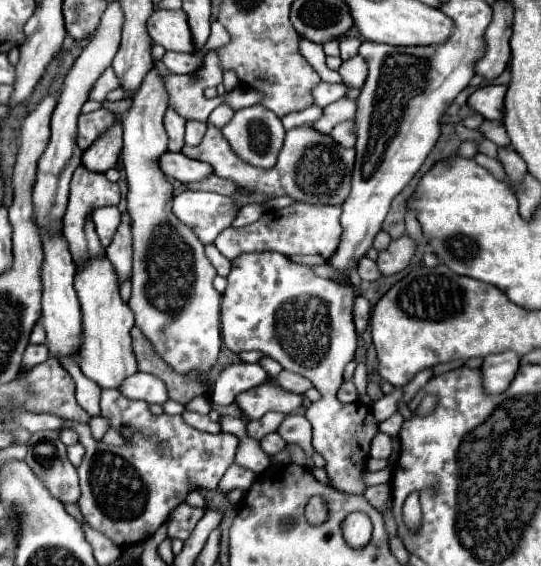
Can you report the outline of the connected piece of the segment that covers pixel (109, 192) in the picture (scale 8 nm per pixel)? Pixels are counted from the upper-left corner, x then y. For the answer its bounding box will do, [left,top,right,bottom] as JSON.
[63,165,119,263]

